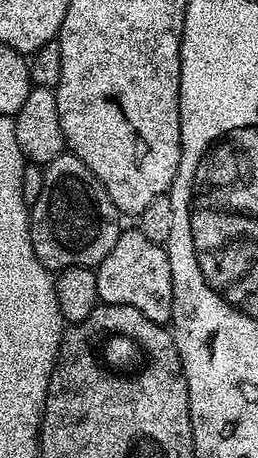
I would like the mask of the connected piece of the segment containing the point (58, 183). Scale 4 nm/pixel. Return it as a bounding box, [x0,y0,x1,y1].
[29,153,123,273]

